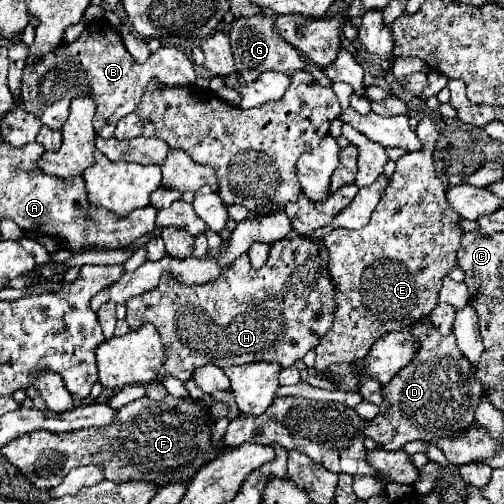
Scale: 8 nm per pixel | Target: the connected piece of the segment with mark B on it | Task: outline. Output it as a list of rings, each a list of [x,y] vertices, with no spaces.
[[[89,23],[87,29],[81,33],[81,37],[73,43],[61,43],[57,49],[53,49],[53,53],[47,53],[45,57],[41,57],[41,61],[37,61],[37,65],[29,65],[29,69],[23,71],[23,79],[21,79],[21,103],[23,109],[27,113],[33,113],[37,119],[41,119],[43,125],[47,125],[49,129],[61,129],[63,123],[67,121],[69,115],[69,103],[73,97],[83,95],[83,93],[93,93],[93,99],[97,103],[97,113],[95,113],[95,133],[101,137],[113,137],[115,125],[121,117],[129,115],[141,101],[143,91],[147,89],[147,85],[157,79],[165,85],[193,85],[195,83],[195,71],[193,71],[193,63],[189,61],[189,57],[175,49],[175,47],[161,47],[157,49],[143,65],[135,63],[133,57],[125,51],[121,37],[107,25],[107,23]]]

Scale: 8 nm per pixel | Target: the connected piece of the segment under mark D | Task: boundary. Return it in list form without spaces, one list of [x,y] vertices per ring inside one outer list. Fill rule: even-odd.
[[[415,325],[411,329],[417,339],[417,357],[405,365],[383,387],[381,411],[375,419],[367,421],[365,437],[373,439],[385,451],[399,451],[411,441],[433,441],[441,437],[453,437],[453,433],[465,433],[469,425],[475,425],[475,409],[483,399],[483,385],[475,377],[473,365],[461,357],[453,333],[443,335],[433,325]]]

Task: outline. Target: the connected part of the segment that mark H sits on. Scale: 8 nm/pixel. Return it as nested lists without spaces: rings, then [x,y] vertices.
[[[291,231],[285,241],[275,241],[269,249],[269,259],[261,269],[253,269],[247,257],[237,257],[229,269],[217,281],[207,281],[205,285],[185,285],[169,273],[161,275],[157,287],[149,289],[141,297],[127,301],[127,323],[131,329],[139,329],[143,323],[153,323],[167,345],[167,361],[159,369],[155,381],[161,383],[161,377],[175,377],[179,381],[191,379],[197,367],[207,363],[229,367],[253,361],[273,361],[283,367],[291,367],[297,359],[317,347],[325,331],[331,329],[335,321],[335,289],[327,271],[329,253],[325,253],[323,241],[313,241],[305,235]]]

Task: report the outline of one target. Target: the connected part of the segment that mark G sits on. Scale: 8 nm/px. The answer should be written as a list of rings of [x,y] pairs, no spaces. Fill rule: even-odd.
[[[267,9],[261,13],[261,17],[239,17],[231,23],[231,49],[235,57],[235,69],[239,75],[251,83],[255,81],[263,71],[281,71],[281,73],[293,73],[297,69],[305,69],[309,61],[303,57],[301,51],[297,51],[293,45],[289,45],[281,35],[275,31],[275,13],[269,13]]]

